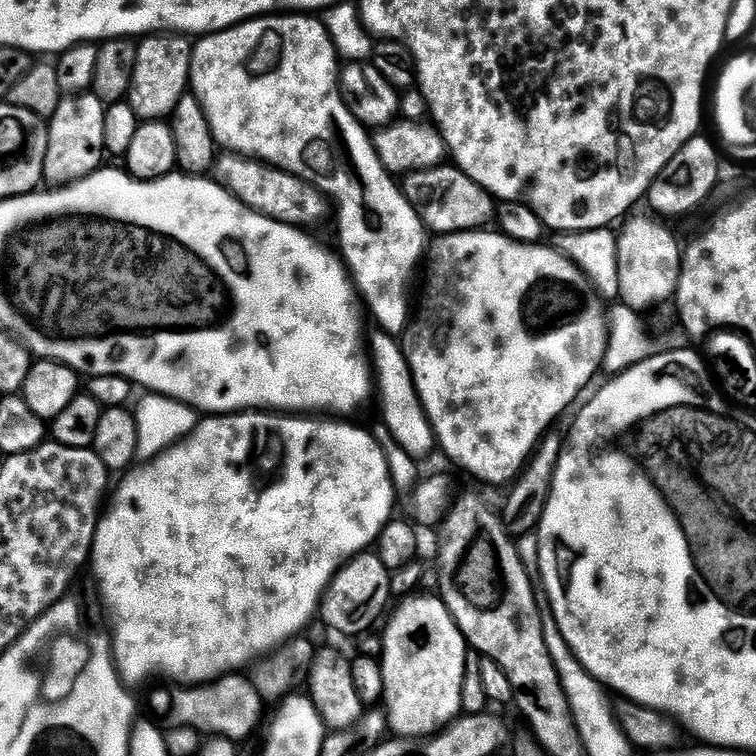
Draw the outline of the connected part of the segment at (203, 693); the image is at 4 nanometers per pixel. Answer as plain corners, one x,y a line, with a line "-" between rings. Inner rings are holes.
229,674
216,679
216,688
200,688
200,692
184,692
176,704
177,725
193,728
209,737
224,736
228,740
243,742
260,724
260,715
266,708
255,683
244,674

